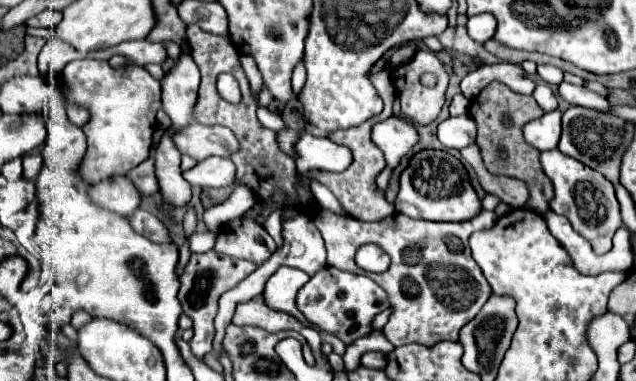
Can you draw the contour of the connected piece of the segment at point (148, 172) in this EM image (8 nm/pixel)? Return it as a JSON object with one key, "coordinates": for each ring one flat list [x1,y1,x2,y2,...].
{"coordinates":[[146,158,142,164,138,164,136,168,132,168,128,174,134,180,134,184,140,188,140,192,144,192,144,196,150,196,158,190,158,180,156,180,156,172,154,172,154,158]]}

